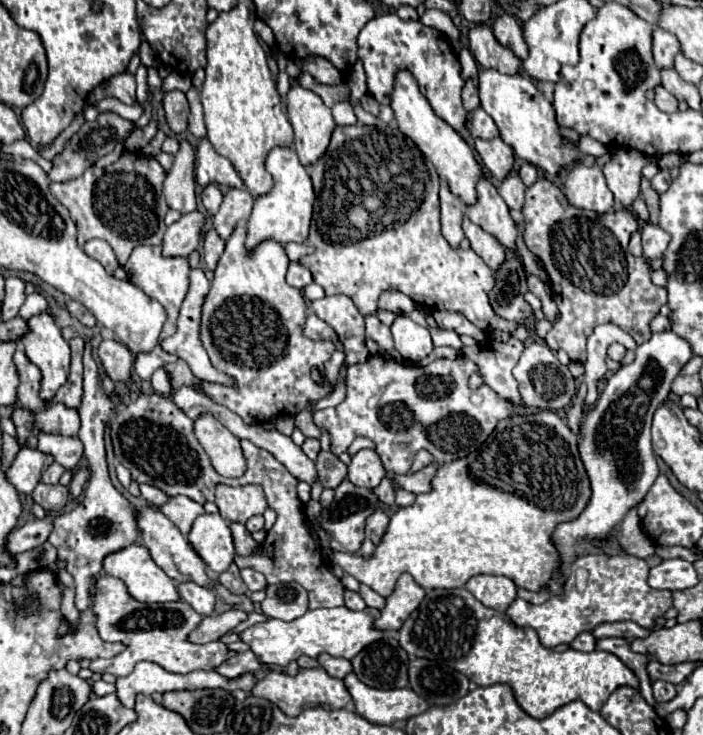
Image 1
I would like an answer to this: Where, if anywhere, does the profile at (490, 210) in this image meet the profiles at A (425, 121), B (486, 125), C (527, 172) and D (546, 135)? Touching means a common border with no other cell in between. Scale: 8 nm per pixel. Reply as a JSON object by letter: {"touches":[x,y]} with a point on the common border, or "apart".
{"A":{"touches":[476,191]},"B":"apart","C":"apart","D":"apart"}

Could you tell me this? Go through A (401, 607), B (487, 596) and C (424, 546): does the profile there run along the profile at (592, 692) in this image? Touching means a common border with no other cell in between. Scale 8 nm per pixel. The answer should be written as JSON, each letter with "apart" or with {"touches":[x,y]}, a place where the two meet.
{"A":{"touches":[412,611]},"B":{"touches":[482,602]},"C":{"touches":[445,588]}}

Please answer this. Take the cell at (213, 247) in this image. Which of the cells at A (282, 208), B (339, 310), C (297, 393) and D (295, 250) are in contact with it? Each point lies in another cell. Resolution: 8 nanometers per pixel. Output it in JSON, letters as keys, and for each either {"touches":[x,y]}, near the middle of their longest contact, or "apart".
{"A":"apart","B":"apart","C":{"touches":[220,255]},"D":"apart"}

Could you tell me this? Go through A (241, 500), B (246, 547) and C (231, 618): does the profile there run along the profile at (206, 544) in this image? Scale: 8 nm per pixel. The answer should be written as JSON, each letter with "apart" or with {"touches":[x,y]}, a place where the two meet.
{"A":{"touches":[223,518]},"B":{"touches":[232,538]},"C":"apart"}

